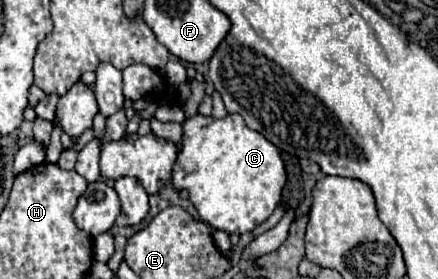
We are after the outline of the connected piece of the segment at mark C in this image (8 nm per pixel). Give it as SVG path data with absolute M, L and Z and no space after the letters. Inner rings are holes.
M193 115L183 123L181 153L173 167L173 187L187 189L199 217L213 229L241 235L269 219L281 203L287 173L279 149L261 133L249 129L241 115L223 119Z

